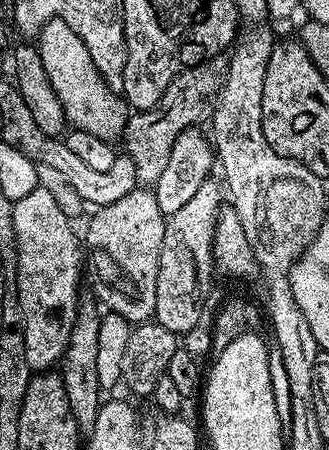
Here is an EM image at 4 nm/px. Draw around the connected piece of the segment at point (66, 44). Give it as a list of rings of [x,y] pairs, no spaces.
[[[55,17],[41,27],[38,40],[40,62],[65,109],[67,124],[74,129],[90,131],[90,135],[98,135],[98,139],[115,142],[123,134],[129,119],[129,106],[123,96],[105,81],[98,67],[94,67],[94,59],[90,59],[90,51],[86,51],[86,43],[82,43],[74,27],[61,17]]]

